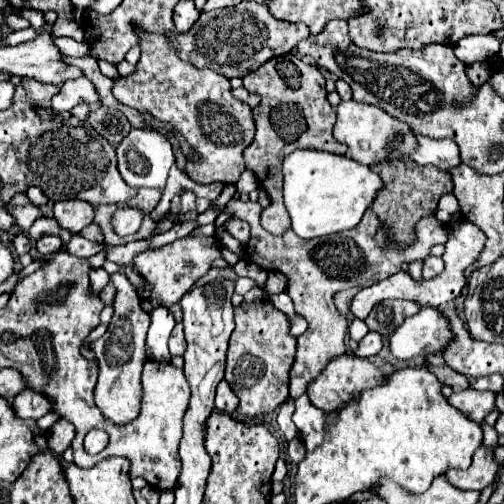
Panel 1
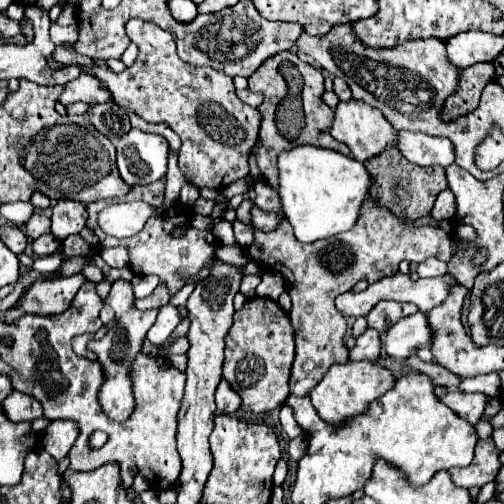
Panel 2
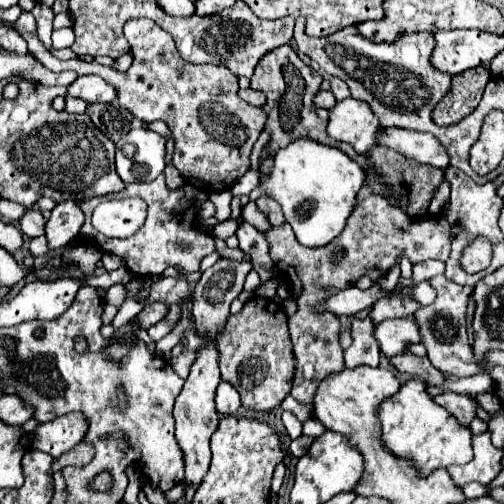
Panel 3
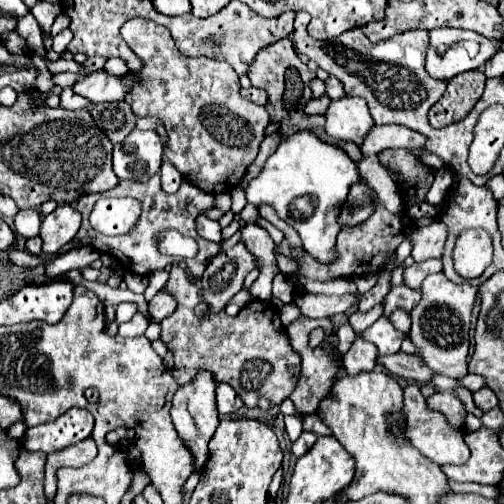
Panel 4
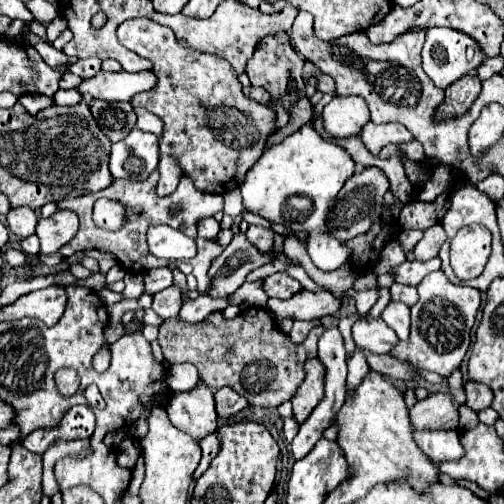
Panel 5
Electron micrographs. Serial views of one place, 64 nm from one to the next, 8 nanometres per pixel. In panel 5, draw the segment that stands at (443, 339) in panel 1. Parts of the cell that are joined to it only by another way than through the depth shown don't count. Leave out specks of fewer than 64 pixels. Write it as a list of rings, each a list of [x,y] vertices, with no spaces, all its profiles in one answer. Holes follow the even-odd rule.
[[[360,318],[352,326],[352,338],[356,348],[368,350],[372,354],[388,354],[392,344],[396,344],[396,332],[386,326],[382,318]]]

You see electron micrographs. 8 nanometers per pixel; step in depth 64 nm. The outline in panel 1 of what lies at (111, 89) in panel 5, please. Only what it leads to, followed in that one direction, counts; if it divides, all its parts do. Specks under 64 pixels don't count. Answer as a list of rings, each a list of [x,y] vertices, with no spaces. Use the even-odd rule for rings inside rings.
[[[86,76],[68,80],[64,86],[60,86],[60,92],[52,98],[52,106],[56,112],[72,110],[80,102],[86,102],[86,104],[100,102],[100,96],[96,94],[94,84]]]

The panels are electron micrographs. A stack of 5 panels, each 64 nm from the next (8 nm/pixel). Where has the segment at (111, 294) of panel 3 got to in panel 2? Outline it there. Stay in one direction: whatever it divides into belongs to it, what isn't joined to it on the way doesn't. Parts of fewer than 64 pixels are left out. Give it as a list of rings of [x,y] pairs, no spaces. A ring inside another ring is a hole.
[[[116,280],[110,288],[110,294],[106,298],[106,304],[110,304],[116,312],[116,324],[110,326],[110,332],[102,338],[102,340],[90,340],[88,342],[88,350],[92,350],[98,360],[104,364],[104,372],[106,372],[106,382],[100,390],[100,406],[102,410],[112,416],[112,420],[116,422],[124,422],[130,414],[132,414],[132,408],[134,408],[134,396],[132,396],[132,384],[128,382],[128,364],[132,360],[132,356],[136,356],[136,352],[142,350],[142,342],[144,342],[144,336],[148,332],[148,328],[154,324],[156,316],[158,316],[158,310],[138,310],[134,306],[134,292],[132,292],[132,286],[130,282],[124,282],[124,280]]]

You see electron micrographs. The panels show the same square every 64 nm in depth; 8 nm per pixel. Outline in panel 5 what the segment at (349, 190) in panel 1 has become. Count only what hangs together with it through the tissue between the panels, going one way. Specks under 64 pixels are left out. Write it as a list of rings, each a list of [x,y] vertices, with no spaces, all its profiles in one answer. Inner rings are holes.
[[[324,94],[316,104],[310,122],[306,122],[298,132],[284,138],[280,144],[268,146],[240,184],[244,210],[262,216],[268,222],[284,224],[294,230],[308,230],[310,238],[306,248],[312,262],[322,272],[332,272],[344,266],[350,258],[350,250],[324,232],[326,212],[330,204],[336,200],[340,188],[344,186],[344,180],[354,174],[354,162],[350,160],[350,154],[338,144],[322,140],[314,130],[314,118],[321,116],[324,105],[332,98],[332,94]]]

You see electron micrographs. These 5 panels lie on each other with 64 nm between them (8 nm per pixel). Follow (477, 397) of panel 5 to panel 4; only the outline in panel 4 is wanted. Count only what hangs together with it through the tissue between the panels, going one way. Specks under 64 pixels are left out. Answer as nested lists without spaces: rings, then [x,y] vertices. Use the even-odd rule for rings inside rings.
[[[480,388],[476,390],[474,394],[474,404],[480,408],[480,410],[490,410],[490,408],[496,408],[496,394],[490,390],[490,388]]]

